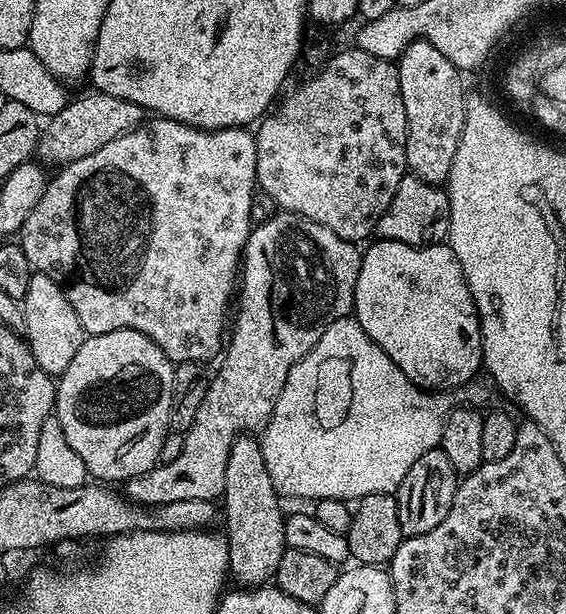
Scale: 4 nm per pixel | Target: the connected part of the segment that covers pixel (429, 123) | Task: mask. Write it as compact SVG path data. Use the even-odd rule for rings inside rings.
M426 40L410 43L404 54L397 59L396 66L400 81L400 93L404 97L406 165L409 174L435 185L445 184L450 178L452 161L456 157L456 149L460 145L460 133L464 129L468 95L467 92L462 92L463 76L458 68L452 65L452 61L448 61L448 57L444 57L444 53L441 53Z

